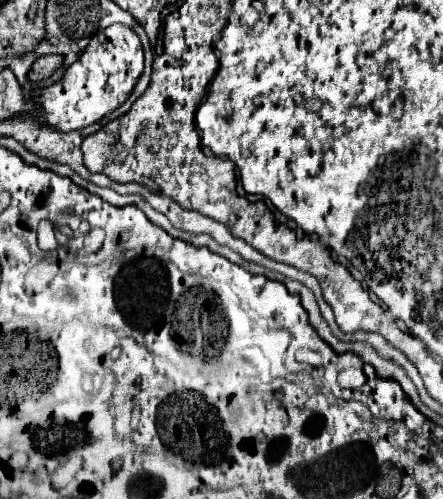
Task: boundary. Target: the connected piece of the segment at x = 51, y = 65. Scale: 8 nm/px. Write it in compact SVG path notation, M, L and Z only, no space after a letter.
M52 54L52 56L40 56L32 64L32 68L28 72L28 82L34 84L34 80L46 80L46 78L50 78L58 68L62 68L62 62L64 62L64 58L60 58L56 54Z

